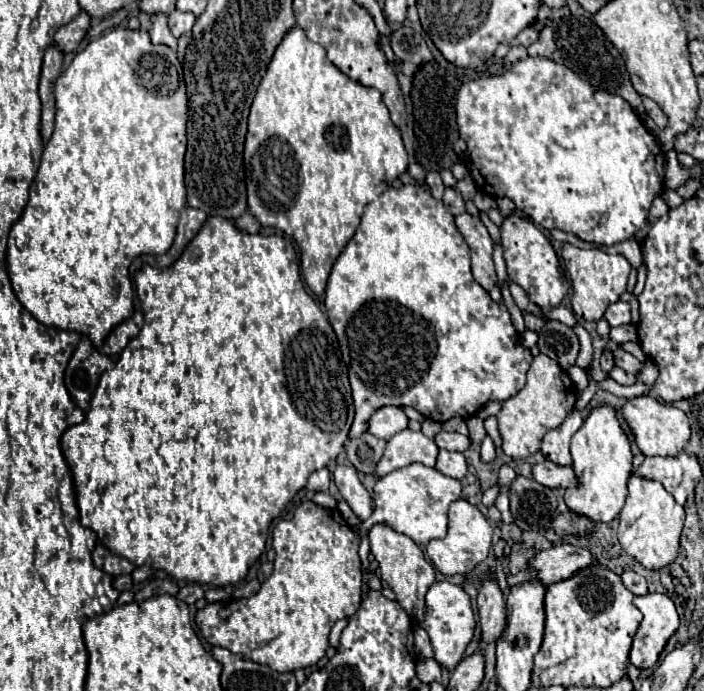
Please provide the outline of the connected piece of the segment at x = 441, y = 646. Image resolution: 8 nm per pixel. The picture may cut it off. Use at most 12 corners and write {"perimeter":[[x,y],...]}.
{"perimeter":[[435,582],[425,630],[435,660],[453,670],[475,634],[463,586]]}

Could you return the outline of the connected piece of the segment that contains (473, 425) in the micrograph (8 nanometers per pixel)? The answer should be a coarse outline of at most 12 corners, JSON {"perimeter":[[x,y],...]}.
{"perimeter":[[481,418],[467,420],[471,440],[481,444],[487,436]]}

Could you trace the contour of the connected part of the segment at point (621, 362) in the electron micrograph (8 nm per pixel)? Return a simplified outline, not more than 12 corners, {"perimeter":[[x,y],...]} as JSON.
{"perimeter":[[615,348],[617,366],[639,376],[643,364],[635,356]]}

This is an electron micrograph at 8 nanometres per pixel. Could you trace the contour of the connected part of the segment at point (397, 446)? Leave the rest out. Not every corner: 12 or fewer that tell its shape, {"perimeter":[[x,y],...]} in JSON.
{"perimeter":[[409,428],[387,440],[377,478],[421,462],[435,466],[439,448]]}

